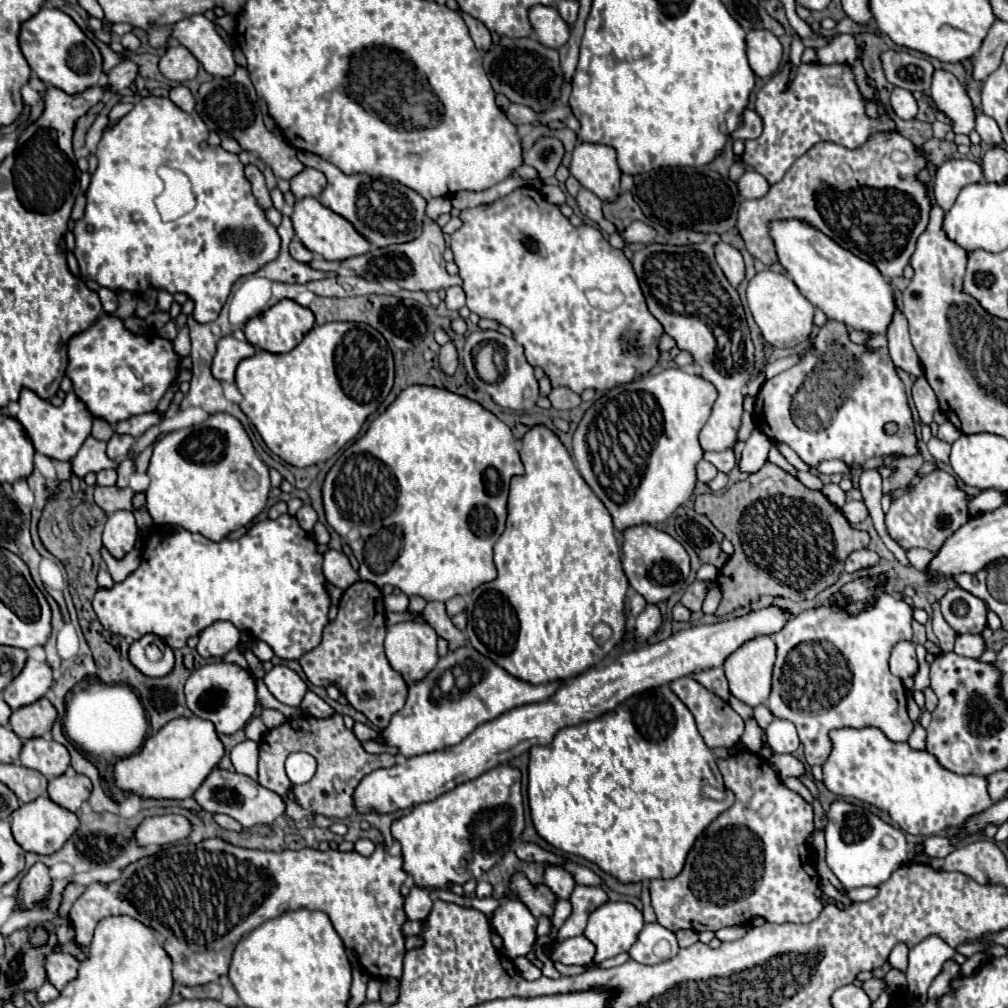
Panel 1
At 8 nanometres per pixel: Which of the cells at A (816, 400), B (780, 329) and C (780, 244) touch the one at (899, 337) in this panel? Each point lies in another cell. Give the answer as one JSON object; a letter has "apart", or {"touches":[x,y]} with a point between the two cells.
{"A":{"touches":[891,358]},"B":"apart","C":{"touches":[891,319]}}

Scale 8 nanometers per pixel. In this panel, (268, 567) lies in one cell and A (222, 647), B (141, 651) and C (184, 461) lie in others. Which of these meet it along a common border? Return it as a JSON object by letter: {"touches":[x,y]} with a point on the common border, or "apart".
{"A":{"touches":[221,620]},"B":{"touches":[157,636]},"C":{"touches":[198,532]}}

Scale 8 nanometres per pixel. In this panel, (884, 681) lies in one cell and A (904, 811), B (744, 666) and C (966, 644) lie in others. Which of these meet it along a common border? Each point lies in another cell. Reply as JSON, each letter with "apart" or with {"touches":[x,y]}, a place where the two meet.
{"A":{"touches":[858,728]},"B":{"touches":[772,669]},"C":"apart"}

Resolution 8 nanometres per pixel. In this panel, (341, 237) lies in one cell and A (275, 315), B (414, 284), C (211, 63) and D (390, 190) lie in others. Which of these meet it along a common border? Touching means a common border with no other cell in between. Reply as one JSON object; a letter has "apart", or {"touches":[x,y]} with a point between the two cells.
{"A":"apart","B":{"touches":[357,255]},"C":"apart","D":{"touches":[346,219]}}

